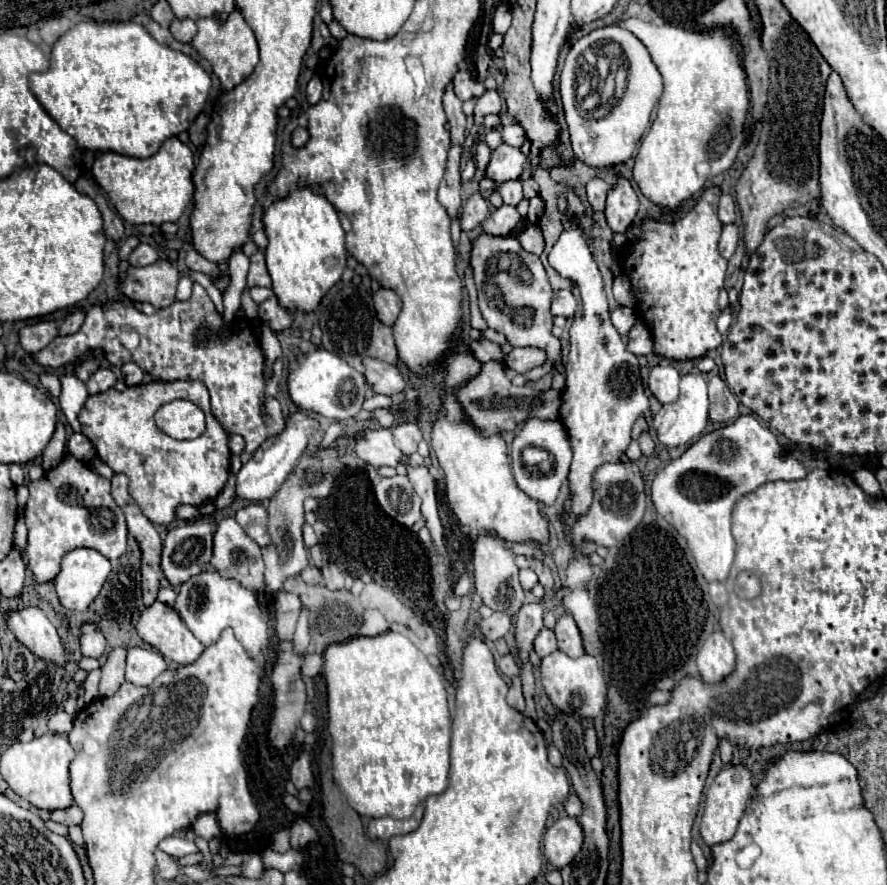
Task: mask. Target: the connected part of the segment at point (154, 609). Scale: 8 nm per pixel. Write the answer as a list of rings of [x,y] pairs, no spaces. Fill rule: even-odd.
[[[158,600],[140,614],[136,630],[144,642],[152,644],[166,660],[180,666],[192,664],[204,652],[202,642],[184,626],[178,612]]]

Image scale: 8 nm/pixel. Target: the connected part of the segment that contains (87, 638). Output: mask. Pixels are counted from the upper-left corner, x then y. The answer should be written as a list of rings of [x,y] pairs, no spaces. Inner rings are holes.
[[[84,622],[80,628],[80,652],[82,656],[100,658],[106,650],[106,638],[100,632],[98,622]]]

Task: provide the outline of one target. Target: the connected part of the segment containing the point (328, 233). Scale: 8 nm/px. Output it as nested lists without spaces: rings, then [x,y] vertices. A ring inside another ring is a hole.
[[[296,188],[288,198],[274,202],[264,214],[268,246],[264,250],[272,290],[282,308],[310,314],[318,308],[322,296],[340,280],[346,268],[344,230],[334,206],[308,188]]]

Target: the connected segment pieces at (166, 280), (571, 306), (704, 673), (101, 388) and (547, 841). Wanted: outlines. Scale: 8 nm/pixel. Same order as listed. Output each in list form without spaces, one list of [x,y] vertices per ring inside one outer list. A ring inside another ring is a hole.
[[[158,260],[146,268],[128,268],[126,276],[122,280],[118,280],[118,288],[120,288],[122,296],[126,296],[134,302],[150,302],[158,308],[166,308],[174,302],[178,278],[180,278],[178,270],[168,260]]]
[[[558,290],[558,292],[554,292],[552,316],[564,316],[566,320],[572,320],[576,308],[578,308],[578,304],[576,304],[574,294],[570,290]]]
[[[722,632],[708,636],[698,652],[698,672],[706,684],[718,684],[734,672],[736,654]]]
[[[100,368],[100,370],[96,370],[96,372],[90,376],[90,380],[86,382],[90,394],[106,392],[106,390],[114,388],[114,384],[116,384],[116,374],[114,374],[110,368]]]
[[[558,818],[544,834],[544,856],[554,868],[564,868],[582,848],[582,828],[576,818]]]

